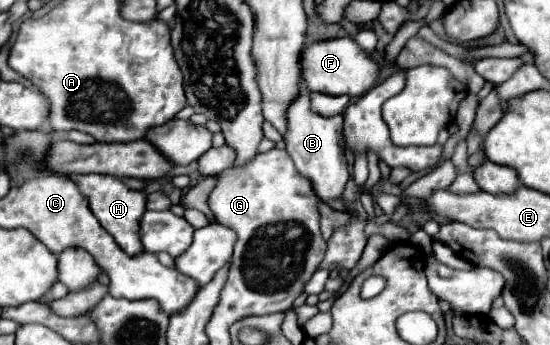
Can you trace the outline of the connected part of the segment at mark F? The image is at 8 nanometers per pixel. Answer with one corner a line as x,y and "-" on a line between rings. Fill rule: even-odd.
333,38
333,40
319,40
303,48
303,56
299,58
301,64
301,80
311,92
333,94
333,96
359,96
369,90
375,80
379,66
365,54
353,38

